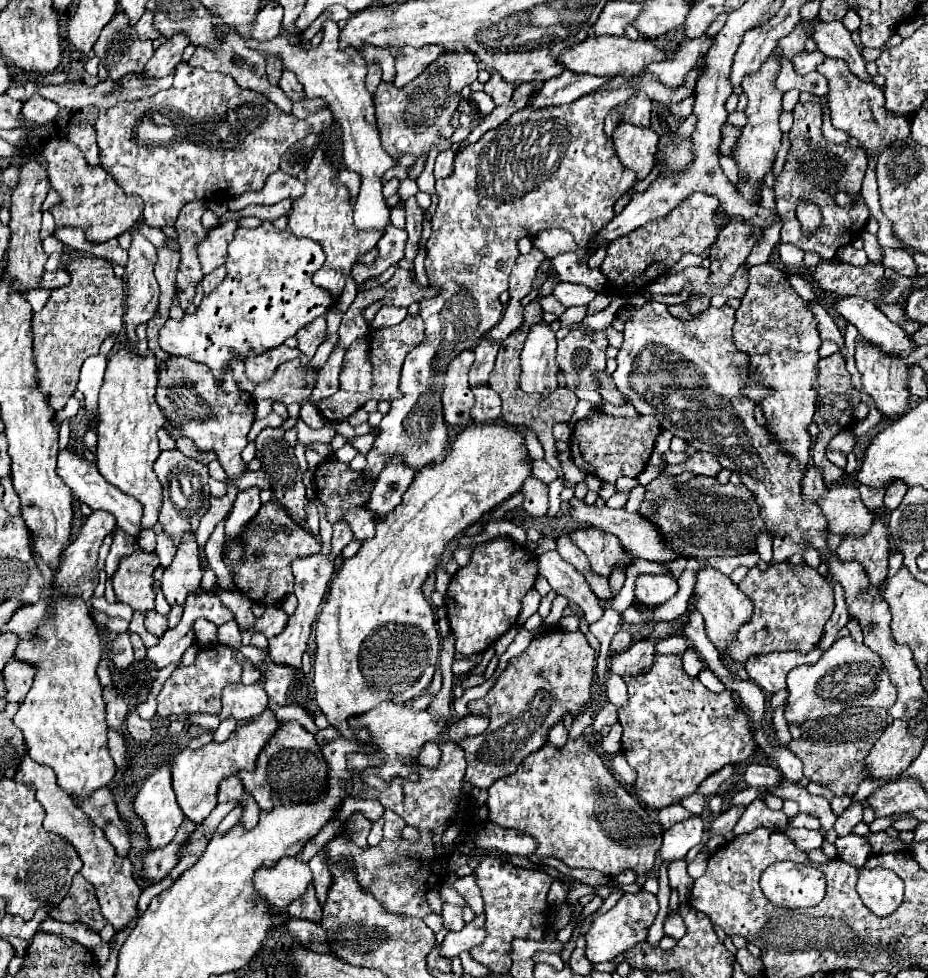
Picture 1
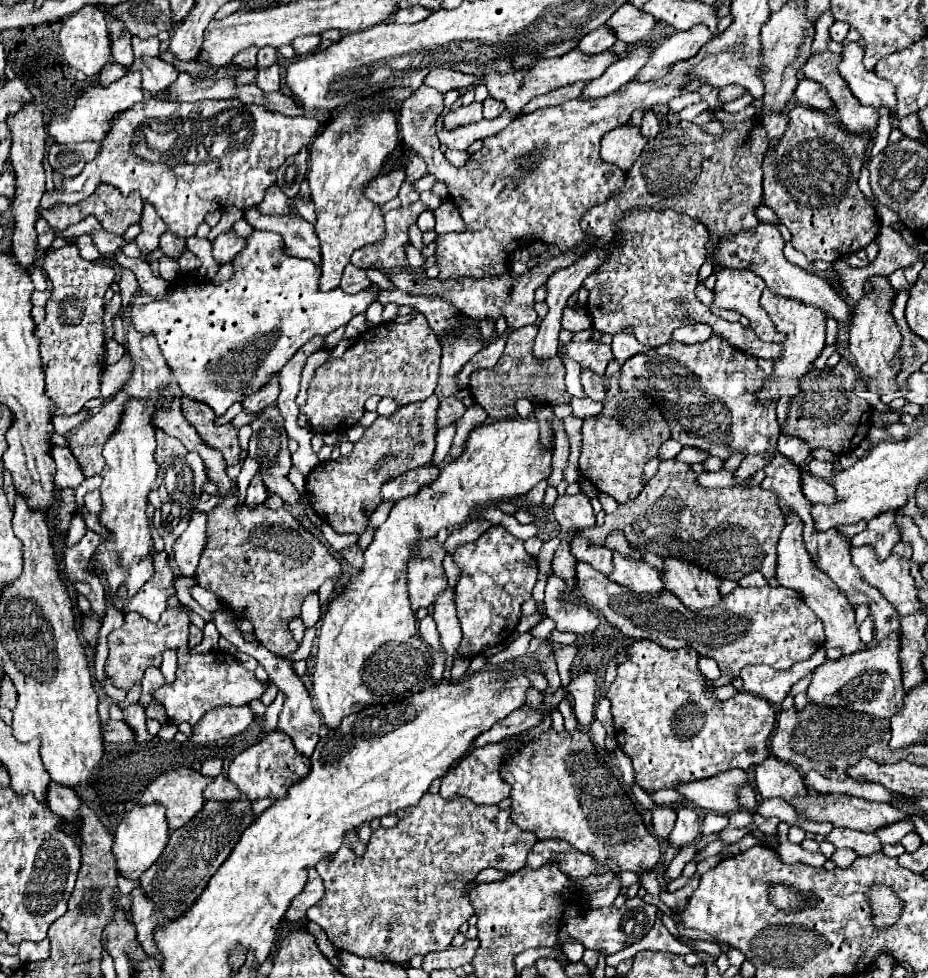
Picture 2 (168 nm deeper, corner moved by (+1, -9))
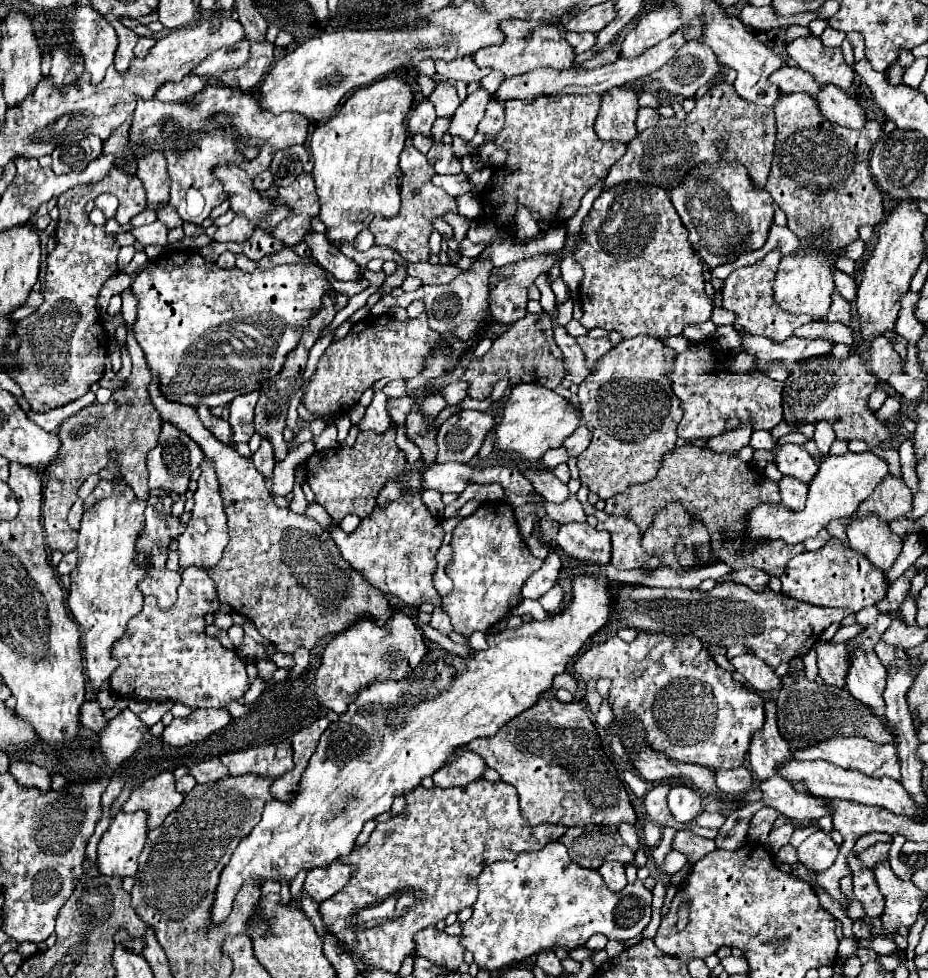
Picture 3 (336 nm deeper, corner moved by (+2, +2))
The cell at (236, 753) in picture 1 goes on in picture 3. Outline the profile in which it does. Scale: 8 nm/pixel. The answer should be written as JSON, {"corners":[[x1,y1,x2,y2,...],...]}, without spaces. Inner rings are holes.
{"corners":[[163,771,157,777,147,779,137,789,133,789,127,803,121,807,127,813,147,811,147,829,159,827,165,817,177,809,183,801,183,793,175,791,173,771]]}

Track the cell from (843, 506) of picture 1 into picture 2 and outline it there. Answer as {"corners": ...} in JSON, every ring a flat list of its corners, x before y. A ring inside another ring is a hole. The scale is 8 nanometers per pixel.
{"corners":[[804,472,804,484,802,484,802,490,804,490,804,496,812,502,812,504,822,504,822,506,832,506,838,502,836,498,836,490,830,482,826,480,818,480,816,476,812,476,810,472]]}

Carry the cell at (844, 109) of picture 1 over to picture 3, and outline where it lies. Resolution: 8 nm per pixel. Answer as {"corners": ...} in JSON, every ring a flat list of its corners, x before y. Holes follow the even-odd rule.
{"corners":[[813,35,797,37,795,41,787,43,787,55,789,55,803,71,811,73,813,79,815,79,819,85,837,85,837,87,843,89,843,91,847,91,847,89,853,85,853,69,845,63,841,49,839,49,839,47,835,47,835,49,823,47,823,43,821,43,819,37,813,37]]}

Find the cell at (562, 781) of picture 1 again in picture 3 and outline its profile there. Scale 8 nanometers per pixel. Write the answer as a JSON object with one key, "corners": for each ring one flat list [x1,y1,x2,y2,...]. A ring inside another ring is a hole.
{"corners":[[555,695,543,697,533,709,507,721,493,737,471,741,465,749,483,757,485,765,501,775,501,781,517,789,521,813,531,825,635,825,637,817,625,785,603,753,589,715,589,707,581,701,561,703]]}

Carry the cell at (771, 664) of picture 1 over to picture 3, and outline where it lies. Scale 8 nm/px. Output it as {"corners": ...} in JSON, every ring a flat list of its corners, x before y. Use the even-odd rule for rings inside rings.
{"corners":[[755,655,733,657,731,665,747,679,747,685,757,693,775,691,781,685,781,679,773,673,773,667,769,667,765,661,761,661]]}

